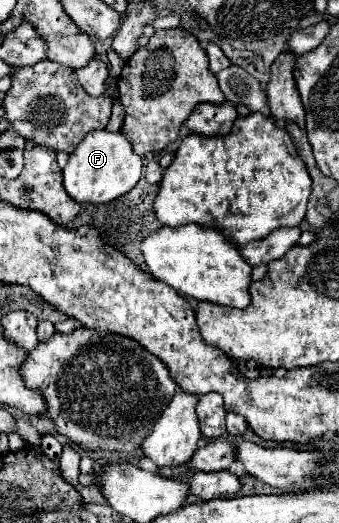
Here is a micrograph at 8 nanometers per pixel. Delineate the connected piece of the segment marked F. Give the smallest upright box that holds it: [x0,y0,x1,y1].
[64,130,142,204]

